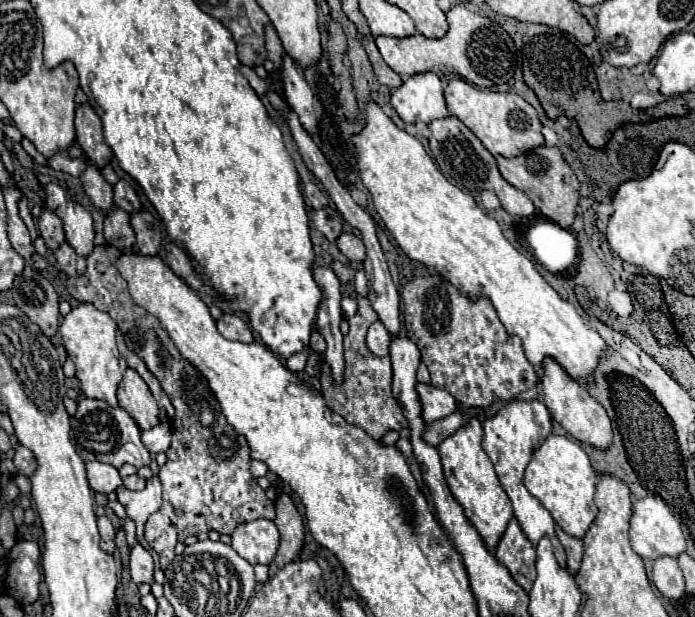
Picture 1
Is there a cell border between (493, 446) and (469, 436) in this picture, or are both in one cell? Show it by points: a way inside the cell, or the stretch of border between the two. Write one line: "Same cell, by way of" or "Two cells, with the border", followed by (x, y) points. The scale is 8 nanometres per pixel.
Two cells, with the border (482, 418), (482, 448), (492, 461), (496, 476), (498, 476), (504, 492), (506, 492), (512, 503), (514, 519)

